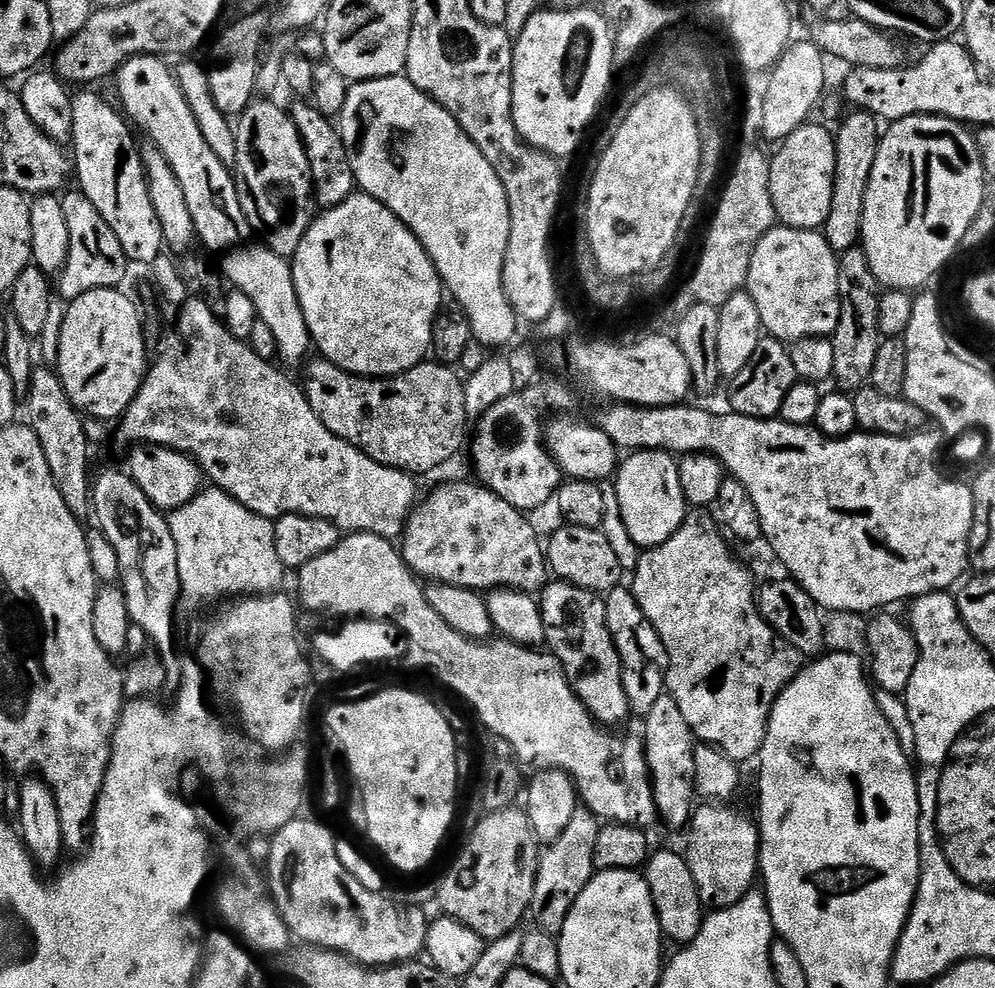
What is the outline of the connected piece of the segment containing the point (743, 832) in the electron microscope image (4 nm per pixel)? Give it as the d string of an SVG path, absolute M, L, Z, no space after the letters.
M708 802L705 808L697 807L692 813L690 821L690 833L692 837L688 840L688 852L686 859L690 870L694 874L694 882L700 891L700 901L709 909L719 910L729 908L740 903L740 899L753 891L755 882L758 880L760 871L760 830L755 819L743 816L736 808L728 808L724 802Z

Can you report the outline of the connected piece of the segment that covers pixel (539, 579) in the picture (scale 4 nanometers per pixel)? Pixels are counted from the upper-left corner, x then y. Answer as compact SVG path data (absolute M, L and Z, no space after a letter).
M479 482L444 484L413 508L412 517L404 528L402 555L409 570L428 582L471 588L481 594L498 588L516 588L520 592L536 594L549 583L550 569L545 545L536 537L536 528L528 520L531 519L510 506L506 498L498 498L498 494Z

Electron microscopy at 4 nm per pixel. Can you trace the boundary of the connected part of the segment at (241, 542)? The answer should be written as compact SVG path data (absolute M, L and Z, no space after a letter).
M208 486L167 519L177 546L179 607L183 611L196 612L207 604L263 596L279 589L286 569L274 550L276 525L269 517L254 514L221 488Z

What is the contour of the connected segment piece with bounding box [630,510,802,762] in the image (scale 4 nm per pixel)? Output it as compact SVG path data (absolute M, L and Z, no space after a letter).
M708 510L689 511L685 515L682 526L678 530L674 530L674 534L670 538L666 538L666 542L641 551L637 568L630 576L630 580L632 579L630 587L638 606L642 606L642 614L646 614L646 618L652 623L654 630L658 630L658 638L662 638L662 646L668 651L666 692L667 695L674 698L674 702L678 702L678 710L682 710L682 714L686 718L686 726L690 726L690 730L699 743L709 744L718 750L722 750L722 754L726 754L732 760L737 762L755 761L760 755L760 748L764 745L764 739L768 733L768 719L772 713L772 707L776 704L776 700L782 694L784 687L799 674L802 667L802 657L798 650L794 650L794 646L790 646L790 642L782 639L760 617L760 608L756 604L758 580L752 577L751 570L728 549L728 544L724 541L724 538L726 539L725 533L722 531L717 517L715 515L712 517L712 514Z

